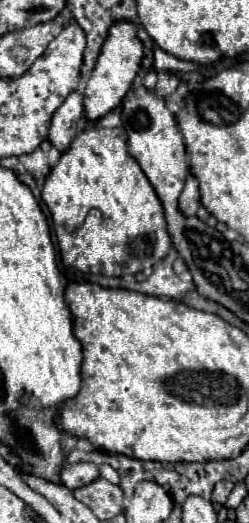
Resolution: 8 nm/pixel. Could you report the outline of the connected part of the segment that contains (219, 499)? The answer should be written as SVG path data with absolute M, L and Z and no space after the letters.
M227 480L227 482L219 482L219 484L215 486L215 490L213 490L213 498L211 498L211 502L223 504L225 498L227 498L227 494L231 492L231 488L233 488L233 484L231 484L229 480Z

